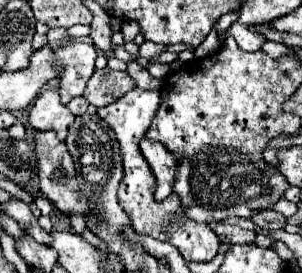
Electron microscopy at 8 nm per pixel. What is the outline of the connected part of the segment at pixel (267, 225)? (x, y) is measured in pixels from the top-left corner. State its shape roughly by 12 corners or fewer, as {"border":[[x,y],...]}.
{"border":[[274,209],[260,211],[252,223],[262,229],[284,229],[286,217]]}

